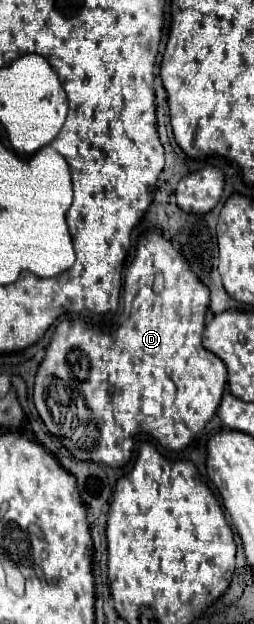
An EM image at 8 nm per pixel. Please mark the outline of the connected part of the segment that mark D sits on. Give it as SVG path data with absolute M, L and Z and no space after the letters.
M154 228L138 238L136 258L126 270L124 310L108 340L88 330L80 318L60 320L54 328L46 356L36 372L34 404L50 434L54 434L76 458L124 466L130 460L134 438L142 432L154 436L168 450L186 448L216 412L226 390L226 366L202 346L204 316L210 290L198 282L180 248Z

